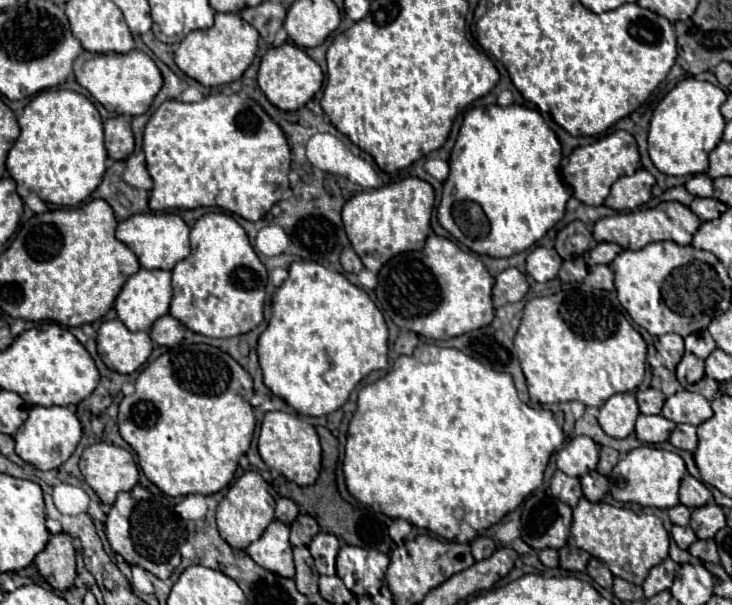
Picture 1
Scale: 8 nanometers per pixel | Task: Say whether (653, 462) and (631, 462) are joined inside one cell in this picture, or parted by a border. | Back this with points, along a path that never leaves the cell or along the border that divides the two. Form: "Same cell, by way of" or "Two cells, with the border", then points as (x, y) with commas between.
Same cell, by way of (642, 467)

